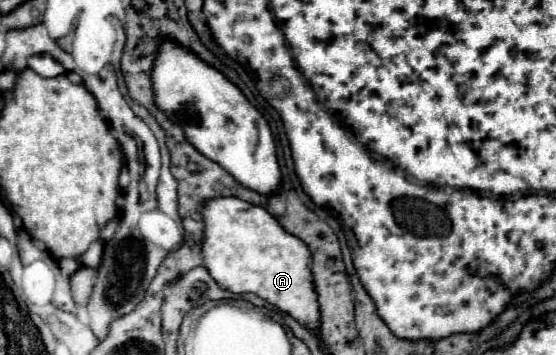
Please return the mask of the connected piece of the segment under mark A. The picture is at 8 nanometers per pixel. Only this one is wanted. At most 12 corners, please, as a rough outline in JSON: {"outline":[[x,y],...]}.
{"outline":[[207,201],[205,265],[321,327],[305,241],[265,207]]}

